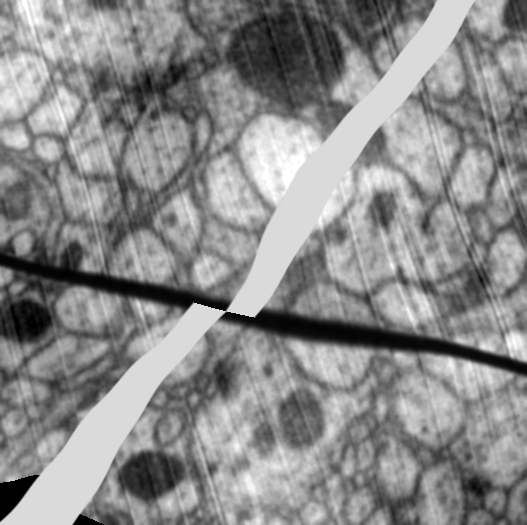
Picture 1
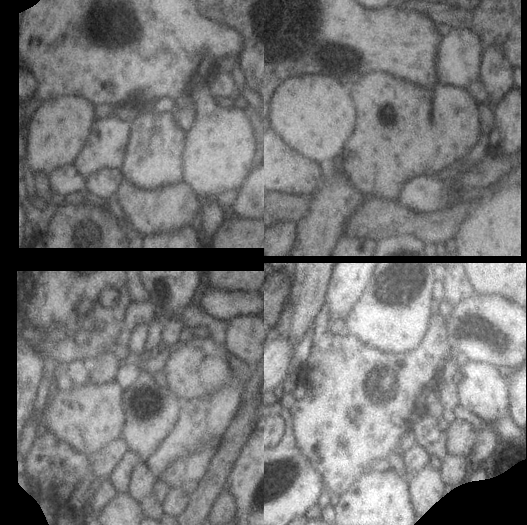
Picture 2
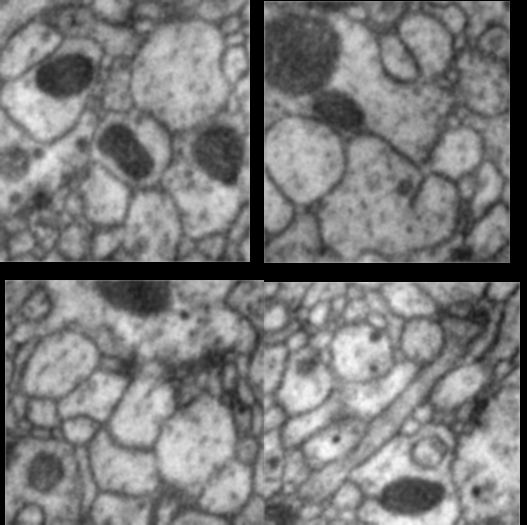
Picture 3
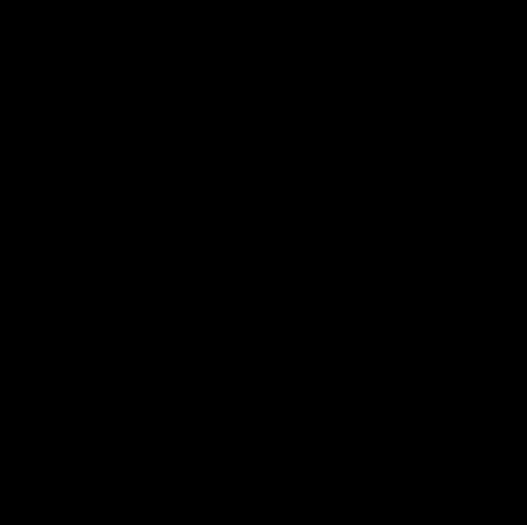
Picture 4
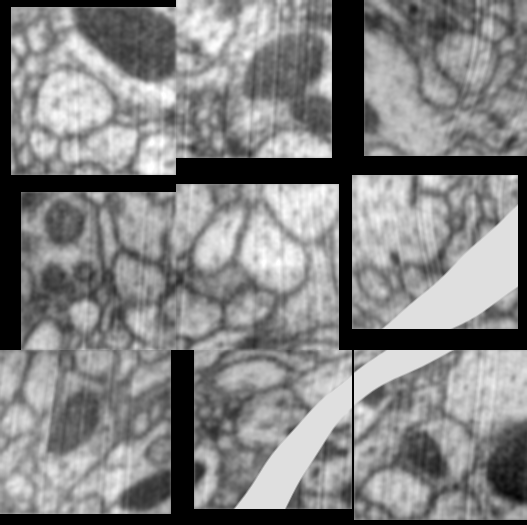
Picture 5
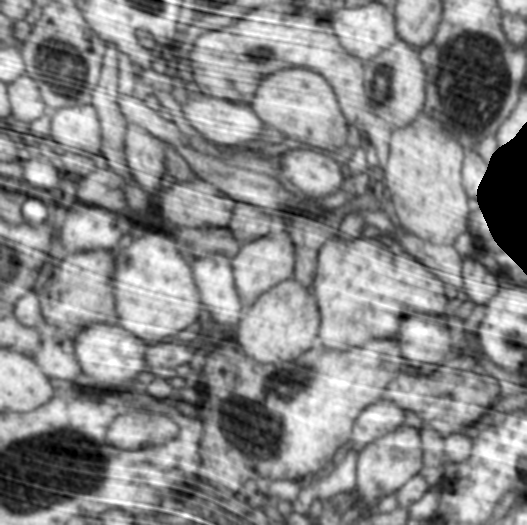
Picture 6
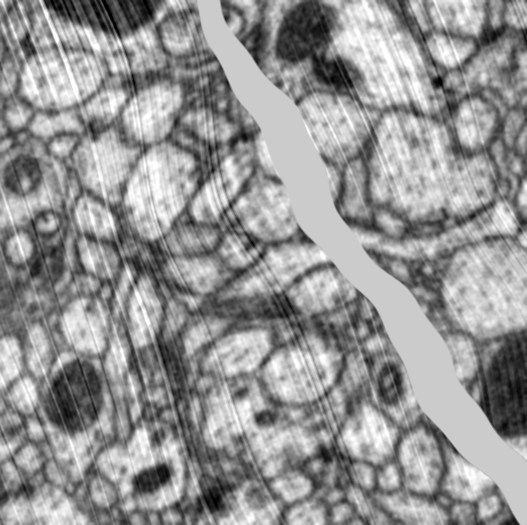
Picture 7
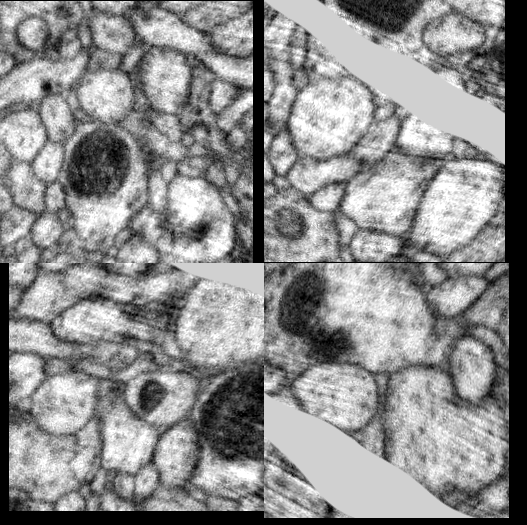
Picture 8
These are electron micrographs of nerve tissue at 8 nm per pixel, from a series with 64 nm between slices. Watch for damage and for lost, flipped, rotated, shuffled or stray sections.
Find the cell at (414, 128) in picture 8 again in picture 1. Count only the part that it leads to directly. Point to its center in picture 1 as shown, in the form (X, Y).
(98, 145)

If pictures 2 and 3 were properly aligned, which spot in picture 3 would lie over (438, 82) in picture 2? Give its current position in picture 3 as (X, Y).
(434, 172)

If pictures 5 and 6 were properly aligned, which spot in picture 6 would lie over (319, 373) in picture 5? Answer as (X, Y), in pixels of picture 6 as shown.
(282, 125)

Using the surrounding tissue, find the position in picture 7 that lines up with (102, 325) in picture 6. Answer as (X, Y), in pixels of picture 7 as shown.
(130, 146)

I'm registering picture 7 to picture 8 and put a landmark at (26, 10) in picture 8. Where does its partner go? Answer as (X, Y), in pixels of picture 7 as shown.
(13, 223)

